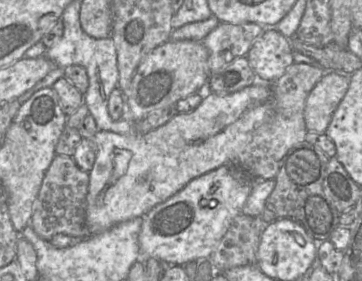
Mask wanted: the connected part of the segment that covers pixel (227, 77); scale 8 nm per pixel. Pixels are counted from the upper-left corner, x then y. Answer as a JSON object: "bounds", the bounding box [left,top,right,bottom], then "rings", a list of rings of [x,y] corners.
{"bounds":[206,56,257,95],"rings":[[[242,56],[235,58],[215,73],[211,73],[206,91],[217,95],[228,95],[257,81],[257,76],[250,67],[247,57]]]}

